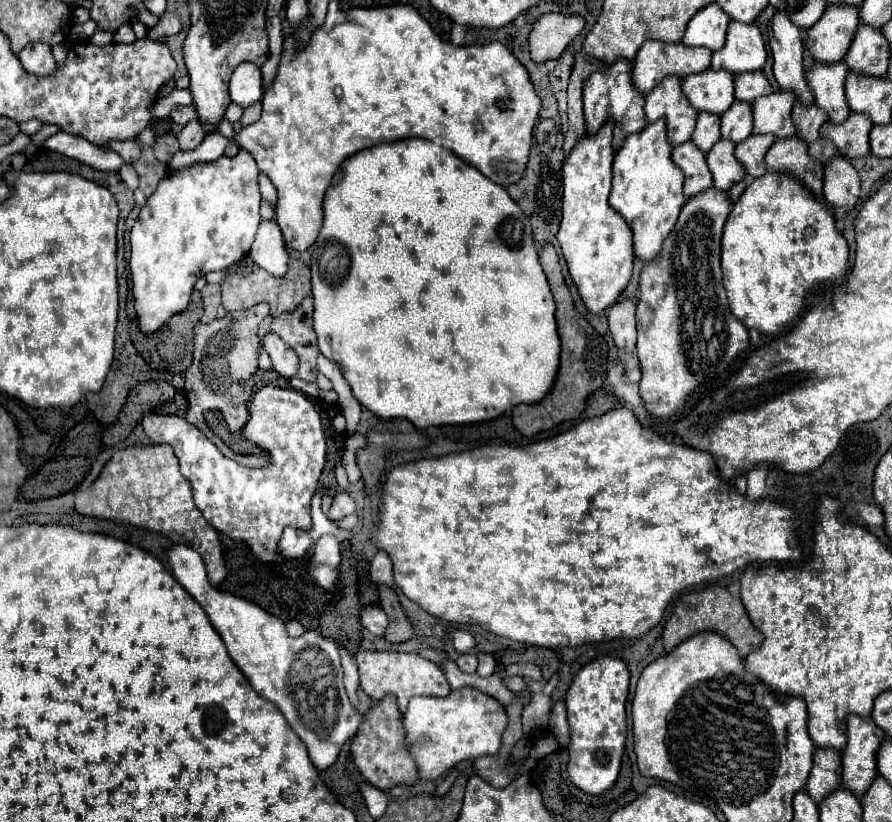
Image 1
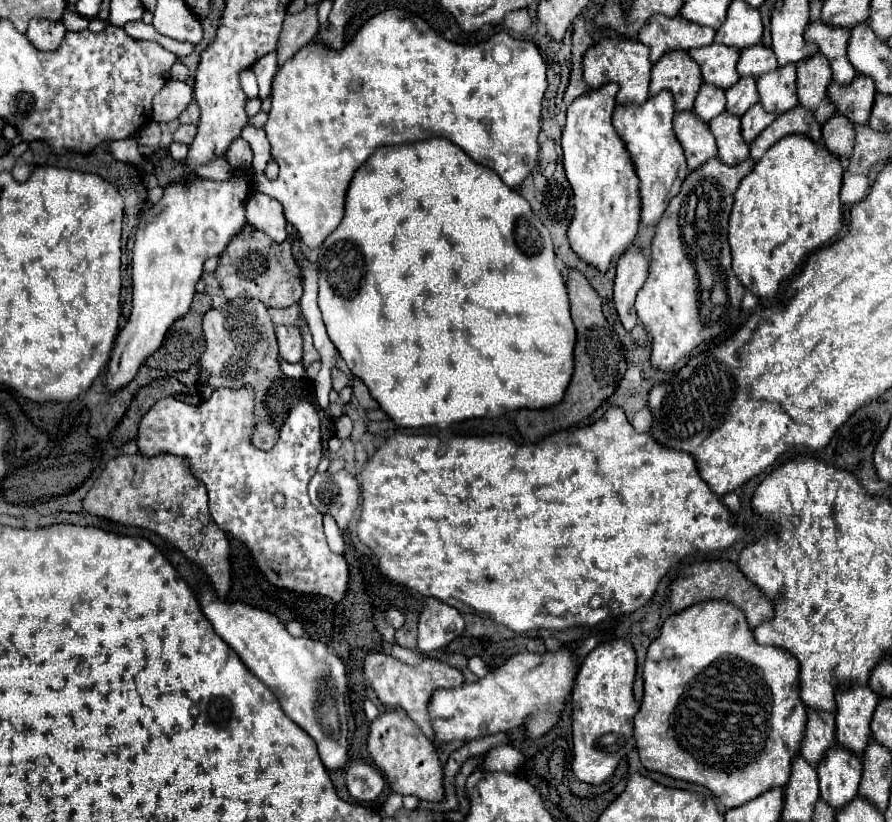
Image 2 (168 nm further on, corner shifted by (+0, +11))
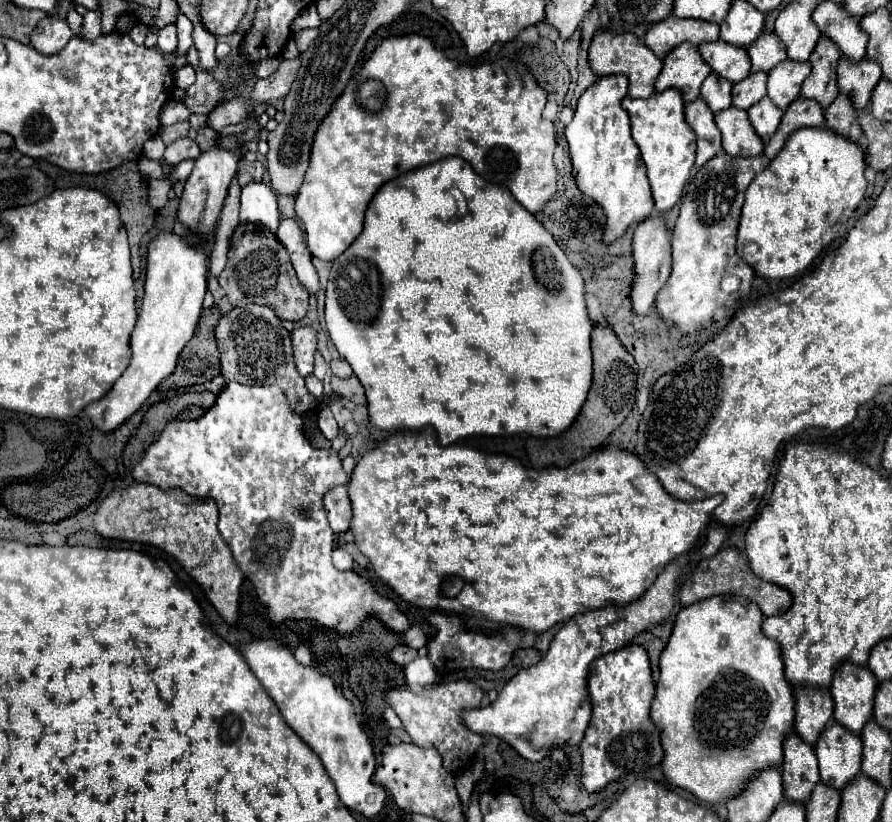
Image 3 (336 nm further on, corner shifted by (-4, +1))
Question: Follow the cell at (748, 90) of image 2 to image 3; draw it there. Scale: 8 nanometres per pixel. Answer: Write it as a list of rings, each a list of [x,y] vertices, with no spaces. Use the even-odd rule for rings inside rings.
[[[754,72],[732,86],[732,106],[748,110],[766,96],[766,72]]]

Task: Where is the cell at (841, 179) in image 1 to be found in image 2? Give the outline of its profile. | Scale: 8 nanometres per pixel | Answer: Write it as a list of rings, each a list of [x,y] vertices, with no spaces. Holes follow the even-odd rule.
[[[836,114],[830,122],[826,122],[826,126],[822,126],[822,142],[830,154],[840,160],[848,160],[854,148],[854,126]]]

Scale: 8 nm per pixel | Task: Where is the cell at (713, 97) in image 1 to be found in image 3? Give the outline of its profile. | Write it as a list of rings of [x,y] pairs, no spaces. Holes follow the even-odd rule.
[[[724,40],[708,42],[698,46],[702,58],[710,64],[710,68],[730,82],[740,82],[750,74],[750,56],[746,48],[734,48],[734,44],[726,44]]]

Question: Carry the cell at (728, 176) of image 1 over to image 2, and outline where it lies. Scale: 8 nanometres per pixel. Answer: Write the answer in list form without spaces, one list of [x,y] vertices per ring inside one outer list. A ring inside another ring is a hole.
[[[722,112],[714,122],[710,122],[710,130],[718,144],[718,160],[726,166],[736,166],[748,158],[748,146],[742,142],[740,134],[740,118],[730,118],[730,114]]]

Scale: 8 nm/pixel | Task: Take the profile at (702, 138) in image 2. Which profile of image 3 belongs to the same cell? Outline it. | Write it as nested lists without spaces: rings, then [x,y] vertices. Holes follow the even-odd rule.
[[[702,98],[686,104],[686,122],[698,136],[698,150],[696,150],[696,166],[704,166],[710,158],[714,158],[722,146],[722,134],[714,122],[714,114]]]

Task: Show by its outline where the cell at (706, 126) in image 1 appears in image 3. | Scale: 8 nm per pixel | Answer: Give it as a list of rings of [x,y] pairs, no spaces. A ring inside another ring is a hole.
[[[710,72],[702,84],[702,98],[708,102],[712,112],[720,112],[732,104],[732,82]]]

